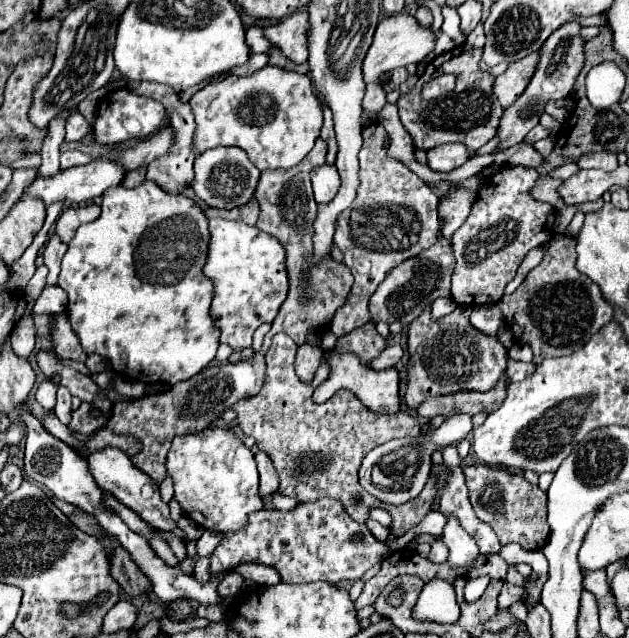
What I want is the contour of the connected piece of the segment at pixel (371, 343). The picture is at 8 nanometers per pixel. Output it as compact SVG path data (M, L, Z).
M373 322L363 324L361 328L355 328L353 332L341 336L333 350L325 350L321 358L321 366L315 374L315 380L305 386L293 368L297 344L287 334L277 334L273 338L273 344L269 352L265 354L267 360L267 382L263 390L247 400L239 400L233 404L233 410L237 412L237 422L245 436L253 436L257 440L259 450L267 452L273 460L273 466L279 474L279 492L283 496L289 496L297 502L315 502L319 498L335 498L339 500L345 511L357 522L366 522L371 508L385 508L393 522L391 522L391 536L399 538L407 534L411 528L415 528L427 512L431 512L433 502L437 498L437 474L431 474L427 480L427 486L423 492L413 498L411 502L405 502L401 506L382 504L373 496L363 490L357 478L357 472L364 456L369 450L375 448L375 444L389 442L393 438L415 438L421 434L421 424L411 414L375 414L351 390L339 390L329 398L325 404L313 402L313 390L317 384L325 382L331 374L331 366L327 366L327 354L357 354L361 362L375 360L383 350L387 348L387 340L375 330Z

